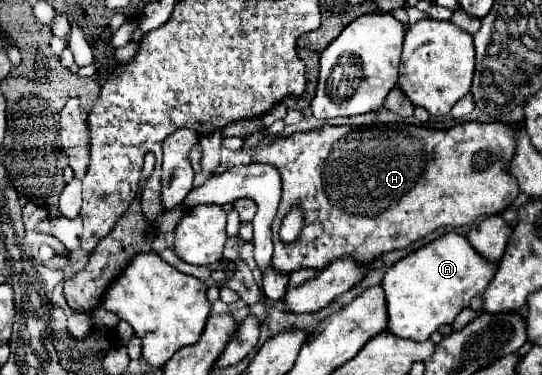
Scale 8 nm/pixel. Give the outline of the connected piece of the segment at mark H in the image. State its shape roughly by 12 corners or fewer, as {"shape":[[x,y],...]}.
{"shape":[[322,125],[276,165],[272,269],[366,265],[520,191],[514,131]]}

